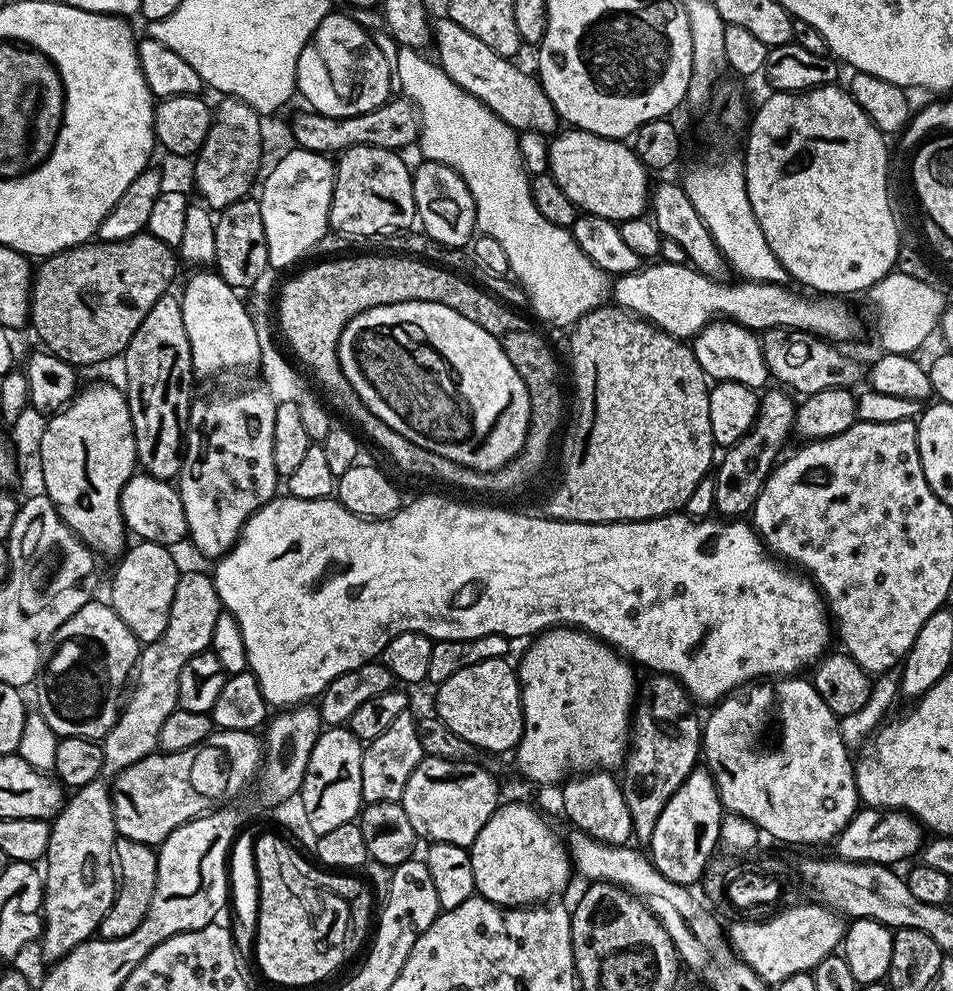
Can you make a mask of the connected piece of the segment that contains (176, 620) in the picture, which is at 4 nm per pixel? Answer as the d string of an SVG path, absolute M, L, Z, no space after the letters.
M185 571L174 590L174 602L170 606L170 622L166 622L166 630L162 630L157 640L141 647L138 667L134 672L136 685L132 688L132 697L111 721L112 729L103 733L105 777L115 777L117 772L126 770L126 766L134 766L134 762L151 756L159 749L158 734L162 734L162 725L178 707L178 678L182 666L186 666L186 662L190 662L190 658L199 652L209 651L214 622L218 622L220 611L222 605L211 575L207 571Z

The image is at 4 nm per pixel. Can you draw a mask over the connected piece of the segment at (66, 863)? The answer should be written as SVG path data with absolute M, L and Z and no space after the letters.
M98 779L75 789L51 821L48 869L42 872L42 935L38 940L48 962L61 960L74 946L93 939L116 897L116 805L112 803L112 788L104 783Z

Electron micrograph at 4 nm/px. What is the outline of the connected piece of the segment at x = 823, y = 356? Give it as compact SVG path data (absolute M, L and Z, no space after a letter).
M770 328L760 336L760 345L762 358L766 358L769 377L787 386L793 393L800 392L801 397L818 394L818 390L823 388L852 388L860 380L860 368L850 357L843 356L836 349L839 347L835 343L810 332L794 332L791 328Z

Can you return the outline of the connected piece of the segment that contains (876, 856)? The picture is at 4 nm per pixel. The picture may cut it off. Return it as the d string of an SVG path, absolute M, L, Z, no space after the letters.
M861 807L850 818L850 822L831 841L835 859L862 862L863 864L886 864L900 866L903 860L917 855L926 843L926 832L919 820L903 810L890 808Z

